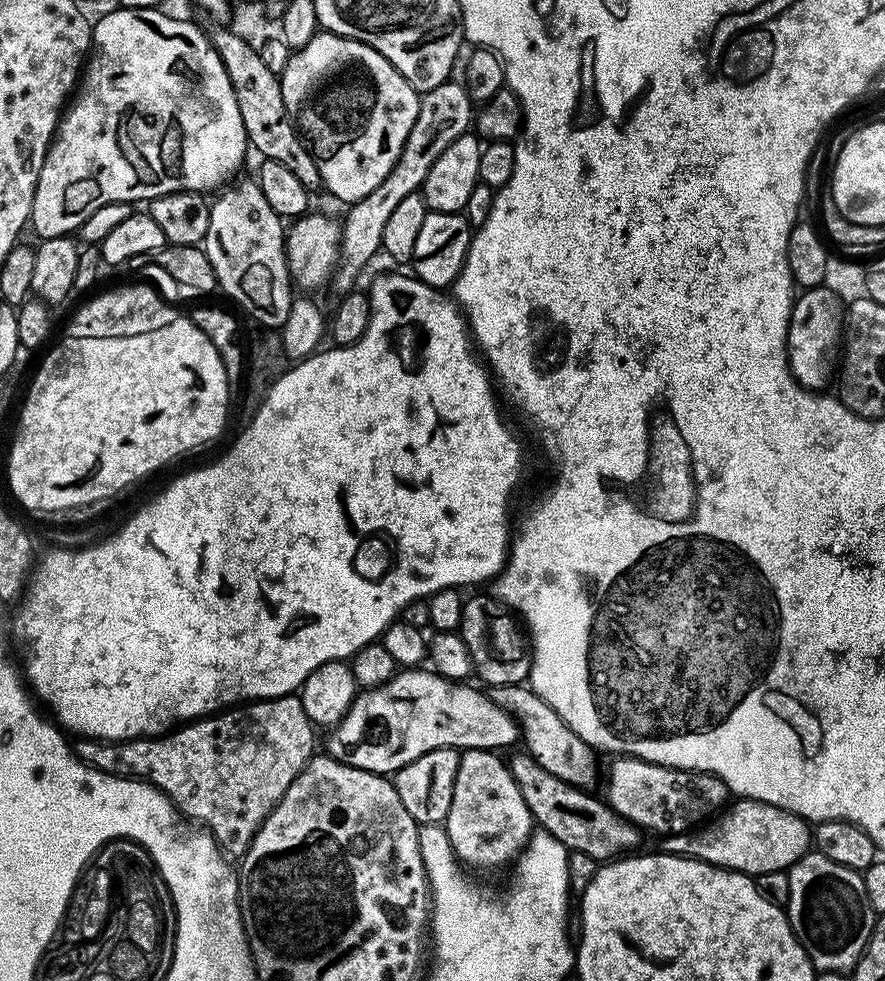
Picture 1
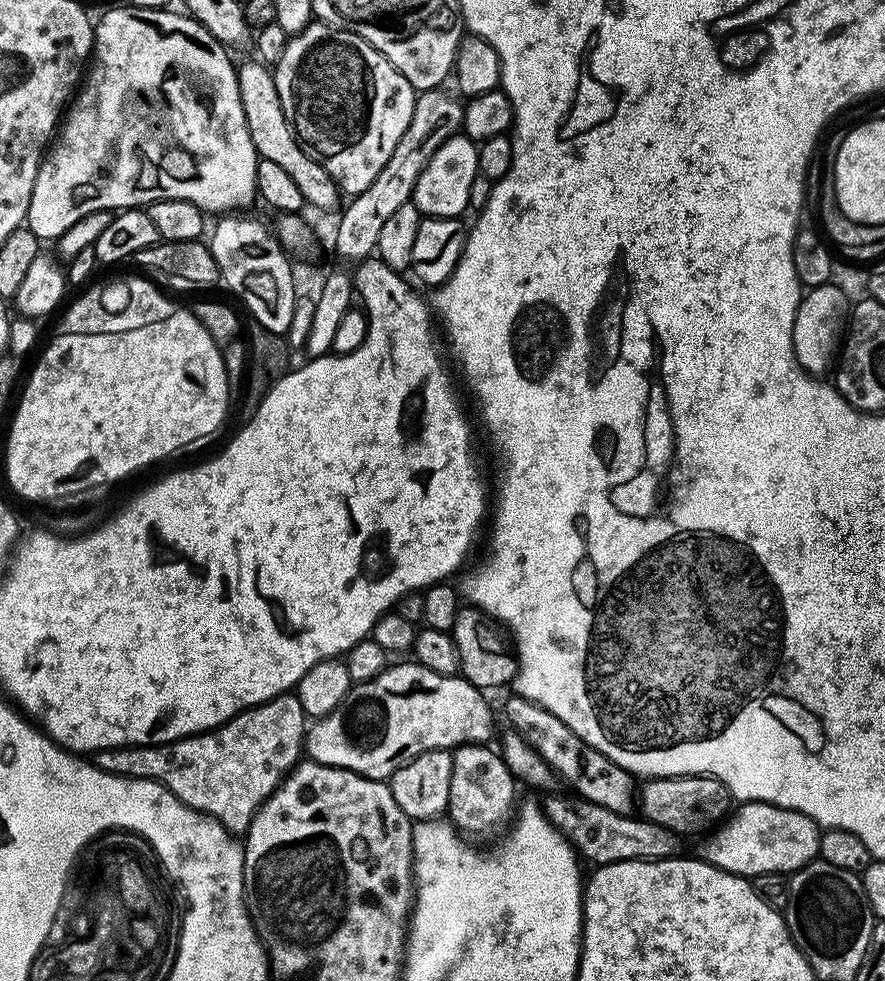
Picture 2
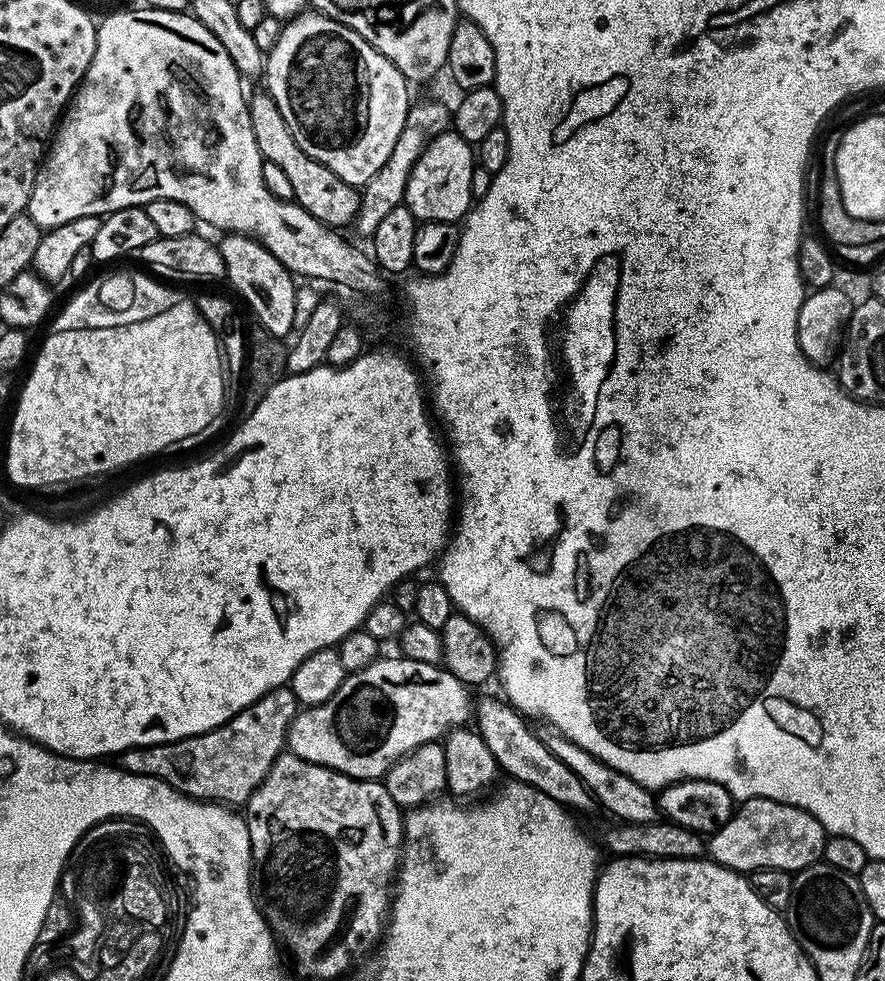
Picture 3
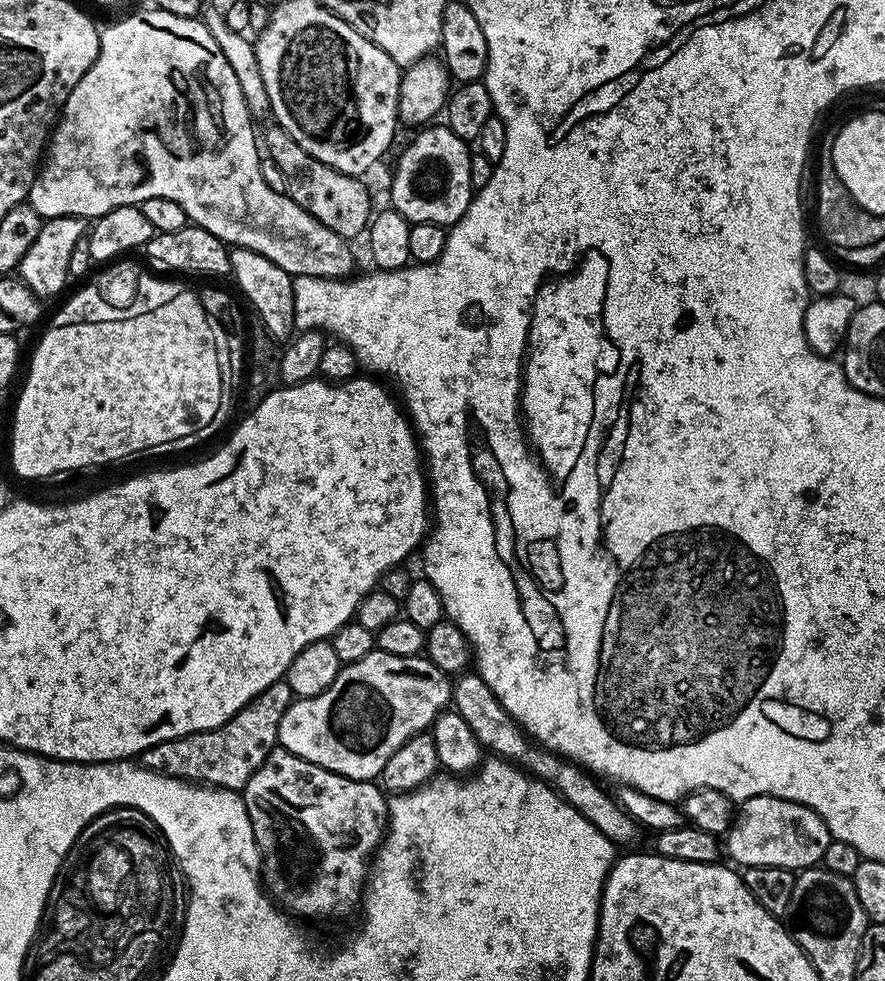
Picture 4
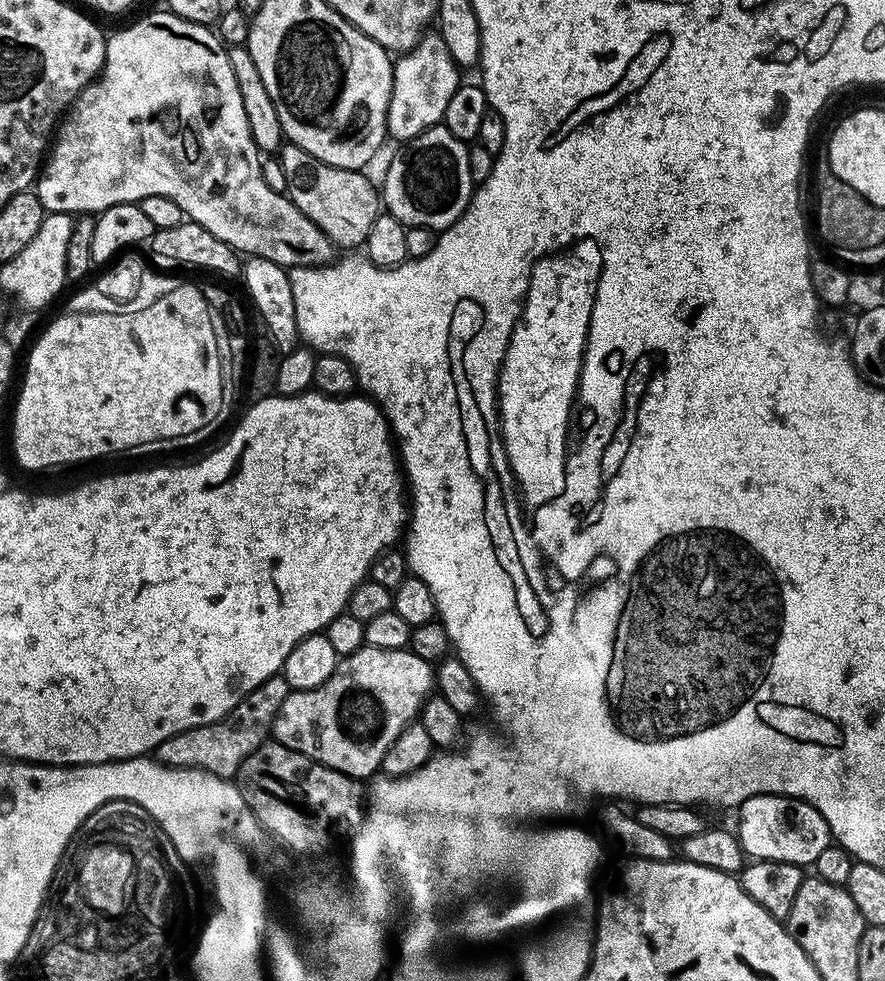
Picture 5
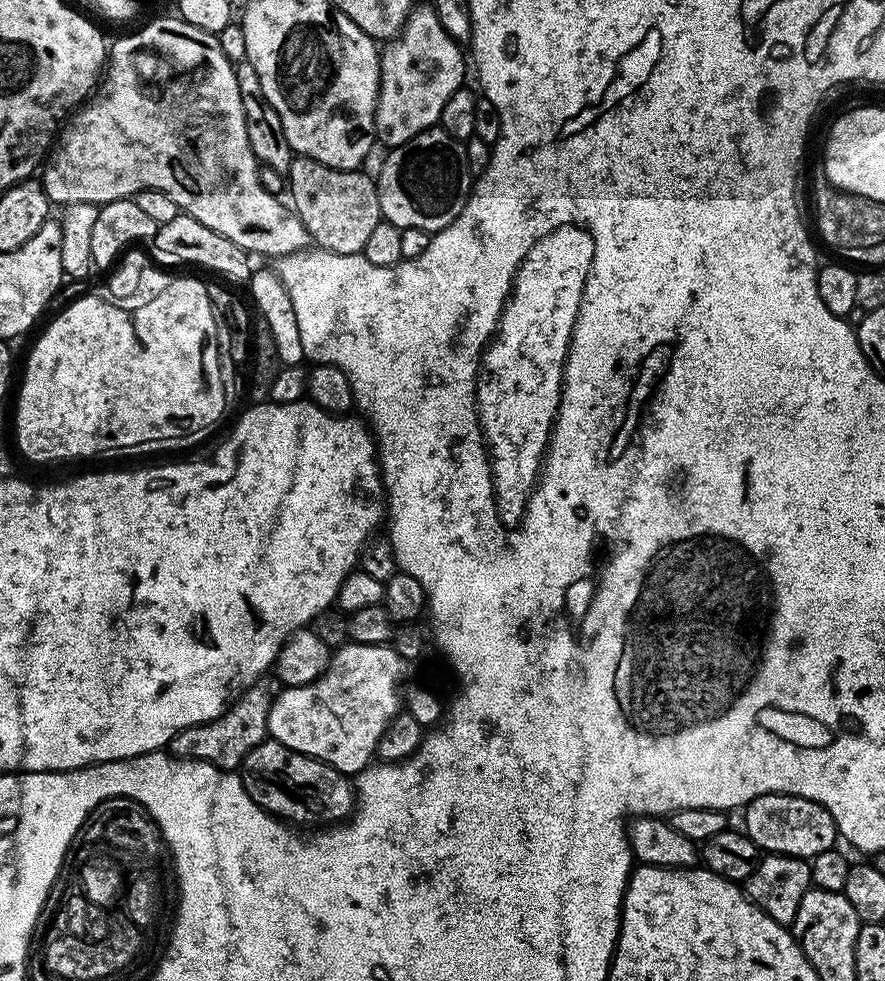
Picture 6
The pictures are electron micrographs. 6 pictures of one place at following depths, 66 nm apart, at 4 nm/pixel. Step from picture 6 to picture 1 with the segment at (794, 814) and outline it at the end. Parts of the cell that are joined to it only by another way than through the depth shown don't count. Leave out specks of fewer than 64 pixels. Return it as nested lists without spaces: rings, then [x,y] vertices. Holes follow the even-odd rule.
[[[740,798],[735,802],[737,804],[733,803],[719,818],[697,827],[691,834],[665,835],[661,839],[664,841],[658,845],[659,851],[673,856],[691,856],[705,860],[708,864],[716,864],[733,872],[743,872],[753,878],[770,870],[783,872],[809,852],[814,840],[809,821],[761,800]]]

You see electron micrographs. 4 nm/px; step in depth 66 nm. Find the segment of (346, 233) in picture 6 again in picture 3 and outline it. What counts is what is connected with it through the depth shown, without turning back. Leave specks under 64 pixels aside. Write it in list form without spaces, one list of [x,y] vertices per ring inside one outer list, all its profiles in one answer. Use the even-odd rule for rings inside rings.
[[[260,90],[260,93],[254,95],[248,102],[248,113],[250,114],[250,126],[254,130],[254,142],[258,146],[261,156],[265,160],[274,162],[286,173],[286,178],[294,189],[292,200],[301,204],[306,211],[318,222],[322,222],[328,228],[344,230],[344,227],[351,225],[355,221],[358,210],[360,209],[360,192],[357,185],[342,182],[334,170],[322,166],[314,158],[310,158],[294,142],[294,134],[290,134],[290,126],[282,118],[274,98],[269,96],[267,91]]]

